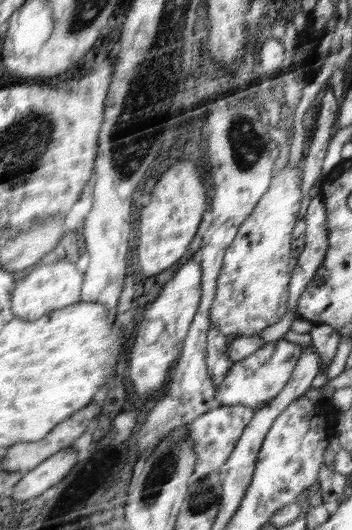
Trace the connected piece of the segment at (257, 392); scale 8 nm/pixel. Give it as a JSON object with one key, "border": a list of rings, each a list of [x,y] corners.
{"border":[[[280,338],[274,342],[265,343],[258,351],[247,355],[238,362],[233,362],[226,377],[217,385],[215,401],[220,405],[242,404],[255,411],[262,409],[274,400],[294,375],[299,359],[303,355],[303,347]]]}

